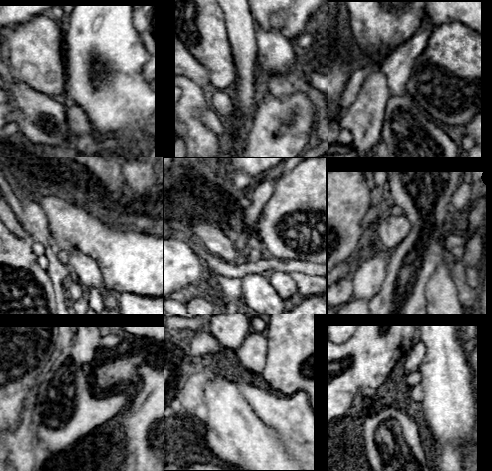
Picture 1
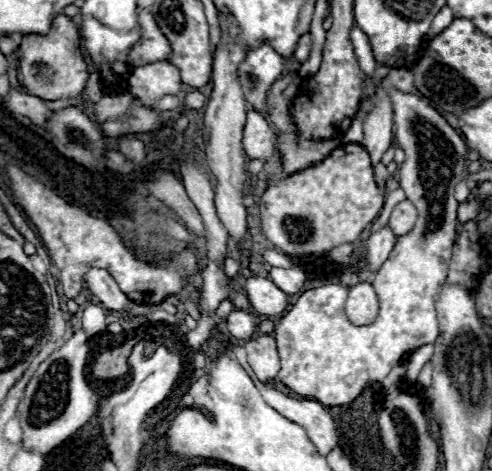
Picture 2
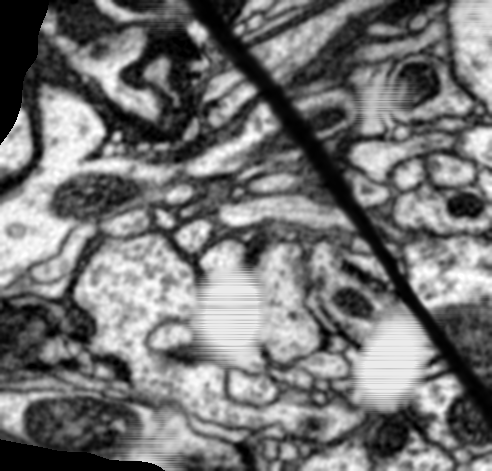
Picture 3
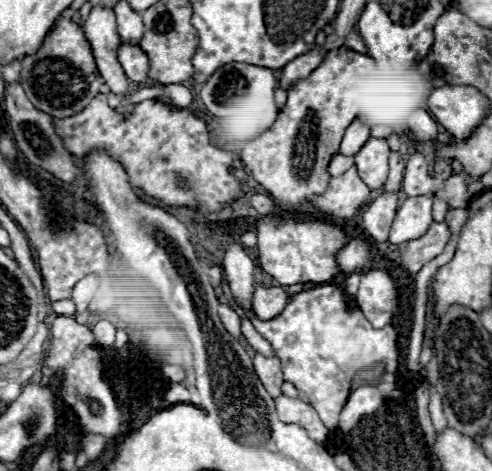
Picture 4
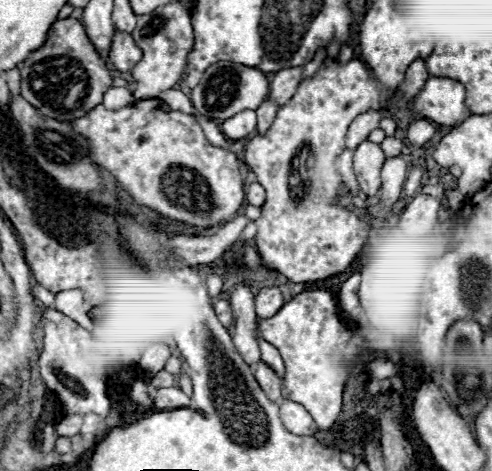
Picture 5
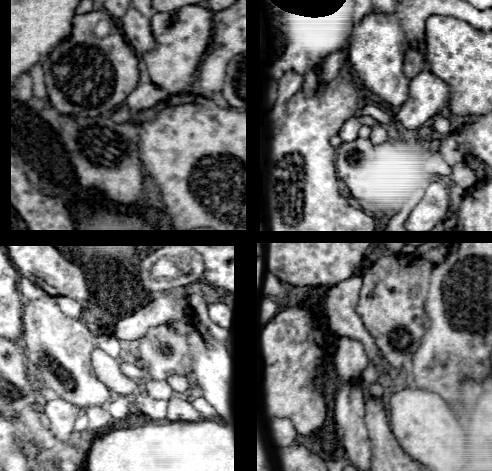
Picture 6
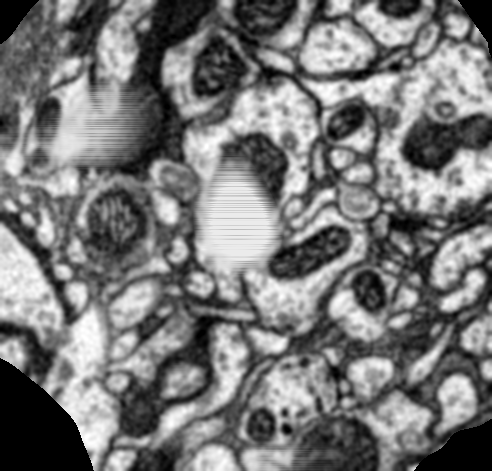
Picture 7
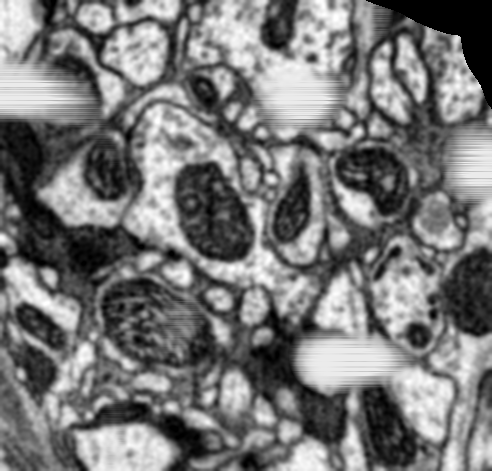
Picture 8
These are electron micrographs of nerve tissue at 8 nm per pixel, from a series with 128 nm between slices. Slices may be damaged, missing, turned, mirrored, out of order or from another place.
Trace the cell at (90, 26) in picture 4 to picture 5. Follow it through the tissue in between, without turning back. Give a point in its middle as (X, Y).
(99, 27)

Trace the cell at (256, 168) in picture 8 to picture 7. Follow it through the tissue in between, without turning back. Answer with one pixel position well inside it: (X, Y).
(295, 207)

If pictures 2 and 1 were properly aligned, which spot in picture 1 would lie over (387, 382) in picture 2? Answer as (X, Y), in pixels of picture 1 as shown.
(371, 393)

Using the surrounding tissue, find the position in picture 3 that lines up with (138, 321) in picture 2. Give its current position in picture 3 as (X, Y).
(199, 101)

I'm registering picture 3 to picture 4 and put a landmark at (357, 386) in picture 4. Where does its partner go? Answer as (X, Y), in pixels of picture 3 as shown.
(86, 315)

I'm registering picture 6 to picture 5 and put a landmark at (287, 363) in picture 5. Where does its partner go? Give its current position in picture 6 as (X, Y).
(276, 373)

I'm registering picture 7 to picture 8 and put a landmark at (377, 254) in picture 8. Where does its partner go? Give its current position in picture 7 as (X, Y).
(306, 353)

